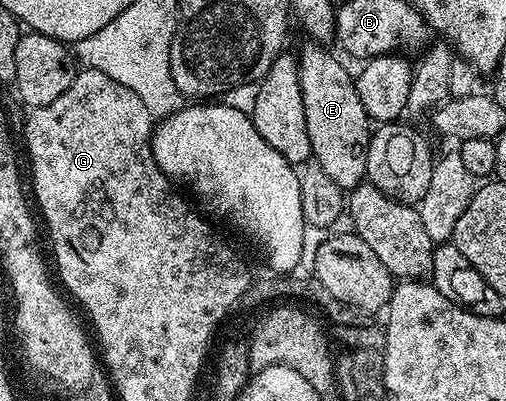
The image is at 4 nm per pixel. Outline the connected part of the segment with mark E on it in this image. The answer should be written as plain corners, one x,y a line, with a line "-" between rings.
314,41
304,42
304,47
297,51
299,61
299,84
301,85
301,101
305,105
305,129
309,133
309,145
314,162
325,169
330,180
344,189
352,189
364,182
367,173
367,154
369,141
373,134
372,120
367,118
361,105
361,97
357,97
357,89
352,72
347,72
333,56
327,52
326,46

